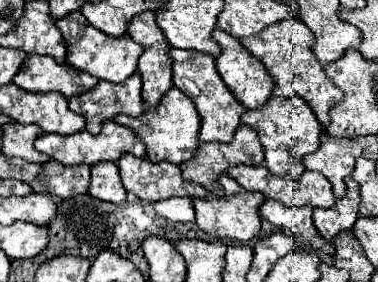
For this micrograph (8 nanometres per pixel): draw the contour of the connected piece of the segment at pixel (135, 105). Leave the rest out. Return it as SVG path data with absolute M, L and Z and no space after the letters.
M135 73L123 83L99 81L91 91L71 97L69 107L85 117L85 129L95 135L101 131L103 123L113 119L117 113L135 117L145 111L141 99L141 75Z

